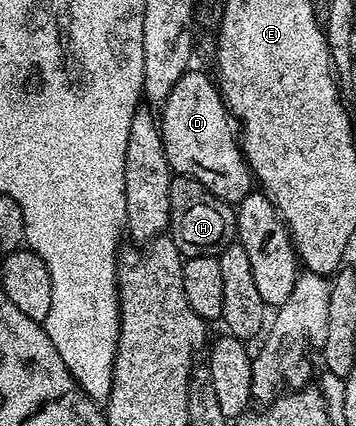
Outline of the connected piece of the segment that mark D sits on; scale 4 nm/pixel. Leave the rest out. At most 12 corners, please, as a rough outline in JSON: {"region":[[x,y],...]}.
{"region":[[213,77],[174,82],[158,123],[173,173],[235,206],[254,177]]}

